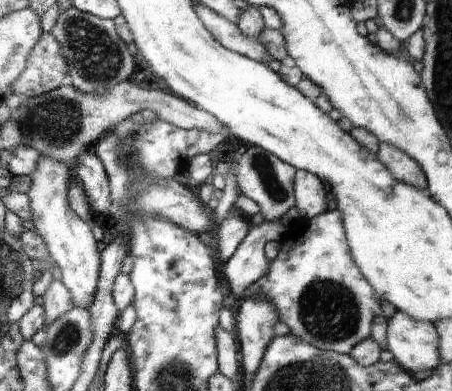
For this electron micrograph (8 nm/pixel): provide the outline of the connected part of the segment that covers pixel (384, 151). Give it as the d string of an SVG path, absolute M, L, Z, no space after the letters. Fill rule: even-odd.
M380 143L377 155L393 171L398 181L408 182L410 185L417 186L418 189L428 187L428 178L422 167L396 145Z

